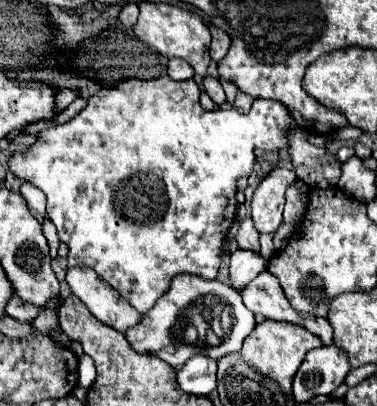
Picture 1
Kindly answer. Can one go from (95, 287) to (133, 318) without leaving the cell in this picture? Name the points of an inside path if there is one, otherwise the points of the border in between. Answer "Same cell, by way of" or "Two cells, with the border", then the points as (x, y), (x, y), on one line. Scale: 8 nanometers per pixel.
Same cell, by way of (110, 305)

